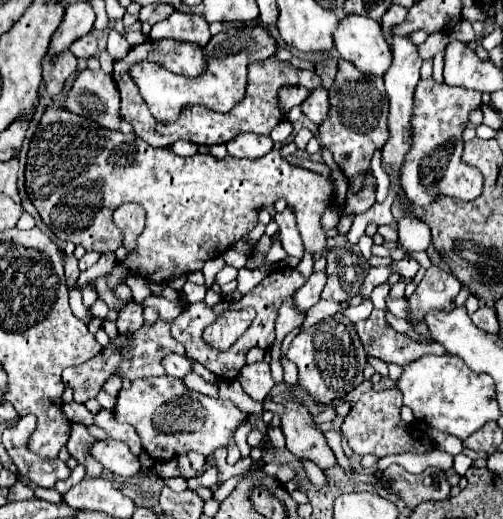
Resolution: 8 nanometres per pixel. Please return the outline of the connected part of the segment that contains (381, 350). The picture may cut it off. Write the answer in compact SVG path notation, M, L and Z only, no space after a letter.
M374 308L368 320L354 324L368 356L404 366L410 360L424 356L424 354L446 354L446 350L438 342L424 344L424 342L412 340L406 334L396 332L386 322L386 312L388 310L376 310Z

